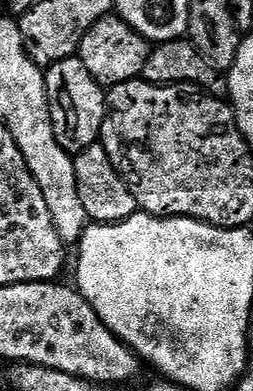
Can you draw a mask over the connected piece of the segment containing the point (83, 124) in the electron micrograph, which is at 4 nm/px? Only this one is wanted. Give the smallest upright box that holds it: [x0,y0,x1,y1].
[46,57,107,153]

